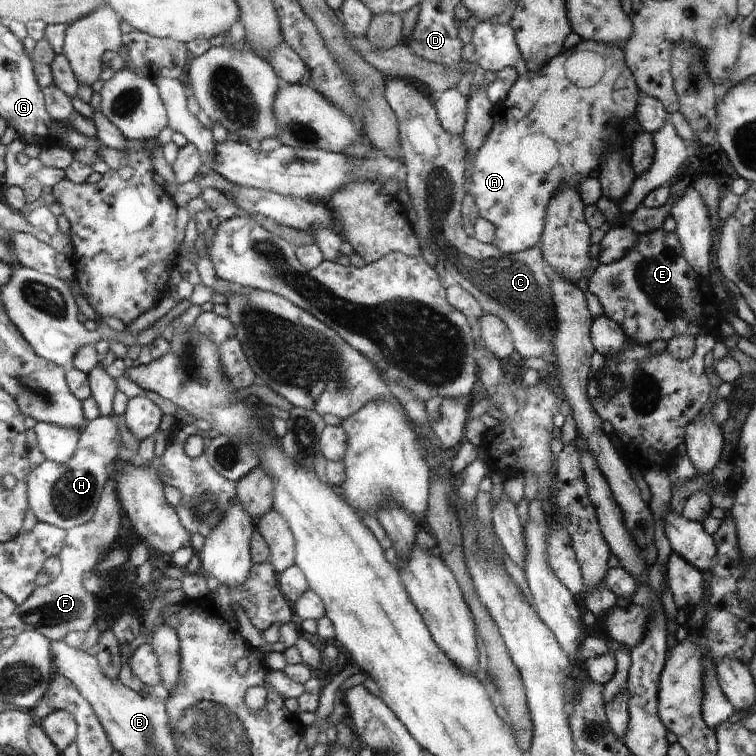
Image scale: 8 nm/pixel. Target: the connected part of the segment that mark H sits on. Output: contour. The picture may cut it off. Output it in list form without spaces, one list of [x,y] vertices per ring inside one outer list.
[[[97,417],[87,424],[79,434],[79,443],[75,455],[68,463],[57,464],[46,459],[40,465],[34,465],[26,476],[28,484],[28,502],[30,510],[39,522],[63,529],[68,532],[73,527],[80,527],[95,517],[103,488],[111,478],[112,463],[119,452],[117,418]]]

